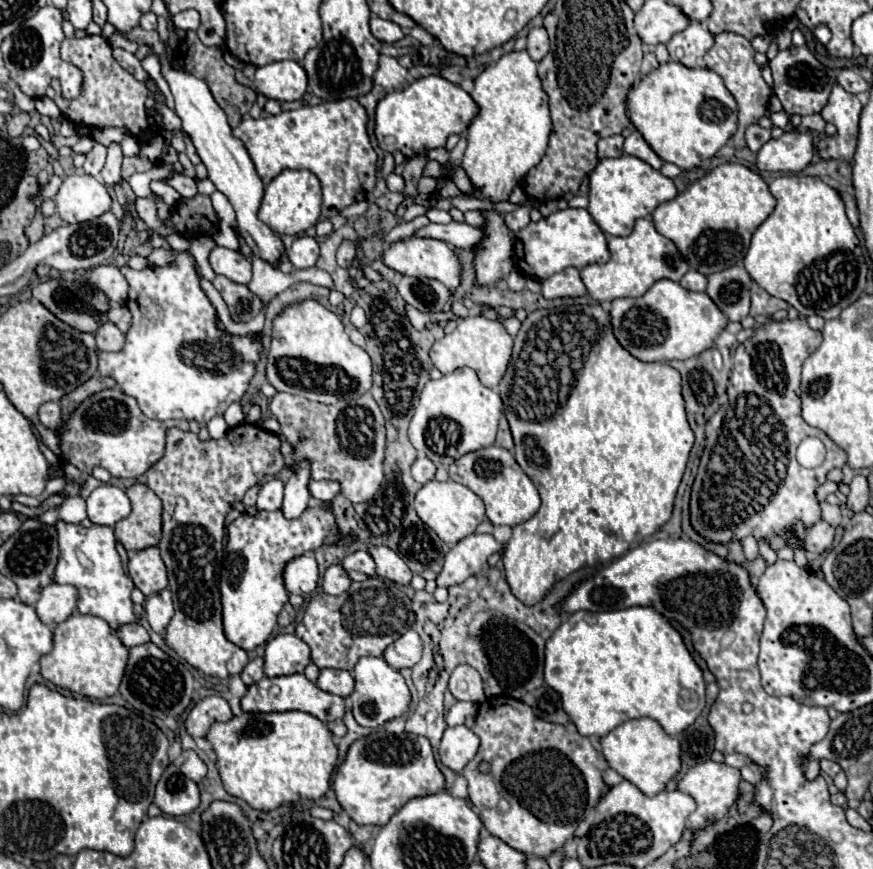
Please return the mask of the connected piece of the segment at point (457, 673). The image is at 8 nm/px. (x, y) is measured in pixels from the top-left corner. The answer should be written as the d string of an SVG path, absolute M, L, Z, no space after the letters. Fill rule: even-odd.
M458 666L450 676L448 688L456 700L468 700L474 704L480 704L486 700L482 678L472 666Z

